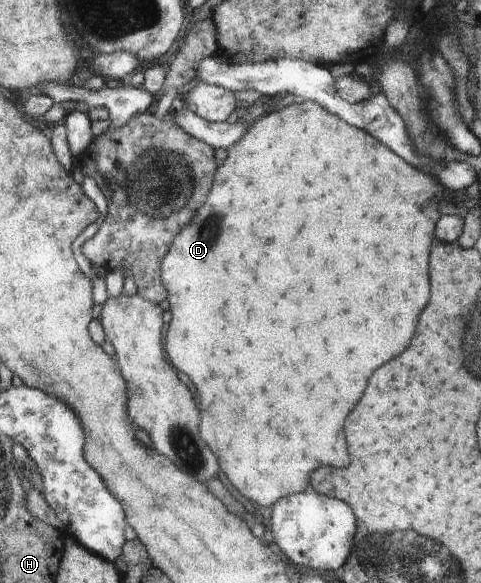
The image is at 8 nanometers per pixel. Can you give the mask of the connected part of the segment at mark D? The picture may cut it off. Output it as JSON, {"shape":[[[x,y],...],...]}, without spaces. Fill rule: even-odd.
{"shape":[[[312,101],[300,103],[300,109],[298,103],[292,103],[276,113],[264,115],[251,125],[252,129],[246,133],[246,139],[240,139],[238,145],[227,149],[228,155],[217,169],[218,183],[214,183],[214,191],[208,193],[206,203],[192,217],[190,225],[184,227],[174,238],[173,245],[162,262],[161,271],[169,310],[172,312],[172,321],[166,333],[166,351],[170,363],[174,363],[174,367],[178,367],[178,371],[190,377],[190,381],[196,385],[196,393],[202,403],[202,439],[214,447],[214,455],[222,459],[224,475],[240,495],[262,507],[271,507],[280,498],[302,493],[309,484],[308,477],[314,469],[326,465],[350,465],[344,439],[344,419],[362,397],[372,371],[400,355],[410,345],[410,339],[416,333],[420,311],[428,305],[428,255],[434,237],[434,225],[440,221],[436,201],[440,195],[440,185],[436,185],[432,174],[414,169],[386,145],[362,129],[356,129],[328,115],[320,105]],[[332,247],[344,249],[336,251]],[[266,379],[272,381],[272,385],[262,385]]]}

